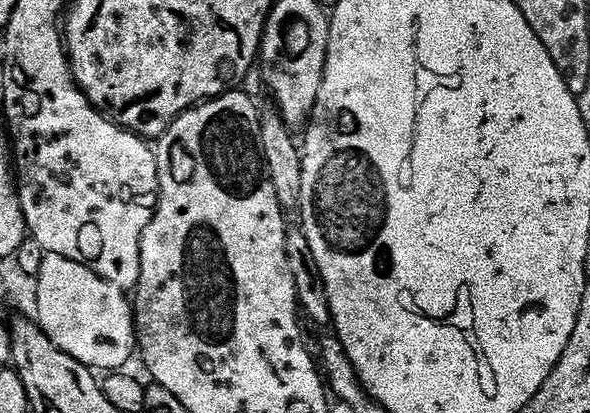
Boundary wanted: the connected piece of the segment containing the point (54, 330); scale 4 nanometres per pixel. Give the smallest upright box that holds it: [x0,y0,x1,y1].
[36,253,136,371]

